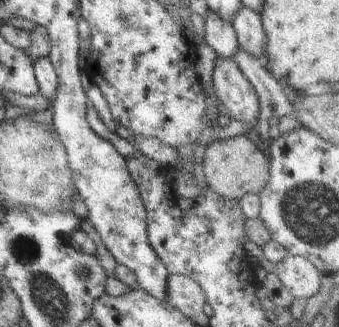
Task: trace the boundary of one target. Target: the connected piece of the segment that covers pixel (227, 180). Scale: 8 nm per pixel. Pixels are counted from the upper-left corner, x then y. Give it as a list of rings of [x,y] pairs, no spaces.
[[[245,136],[217,140],[205,149],[203,173],[209,190],[225,200],[239,200],[248,192],[259,194],[268,181],[267,152],[261,152]]]

